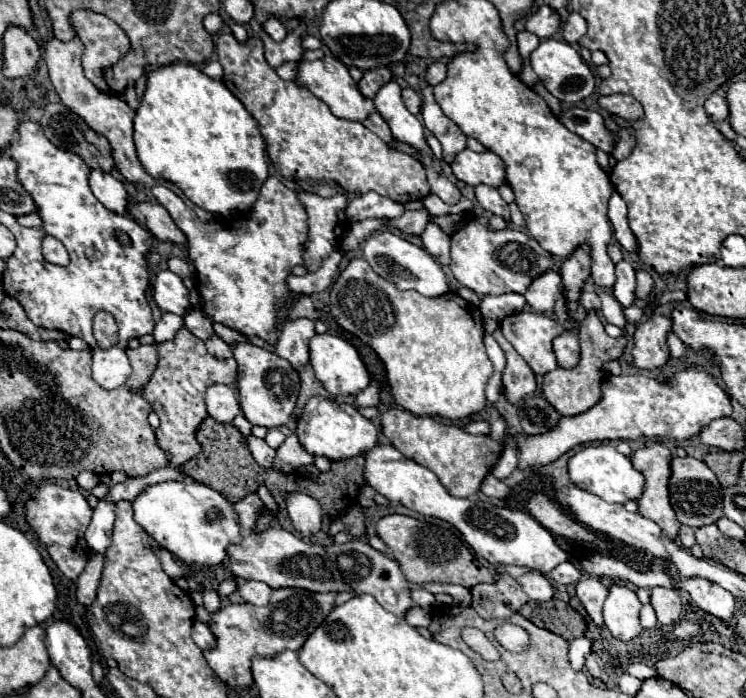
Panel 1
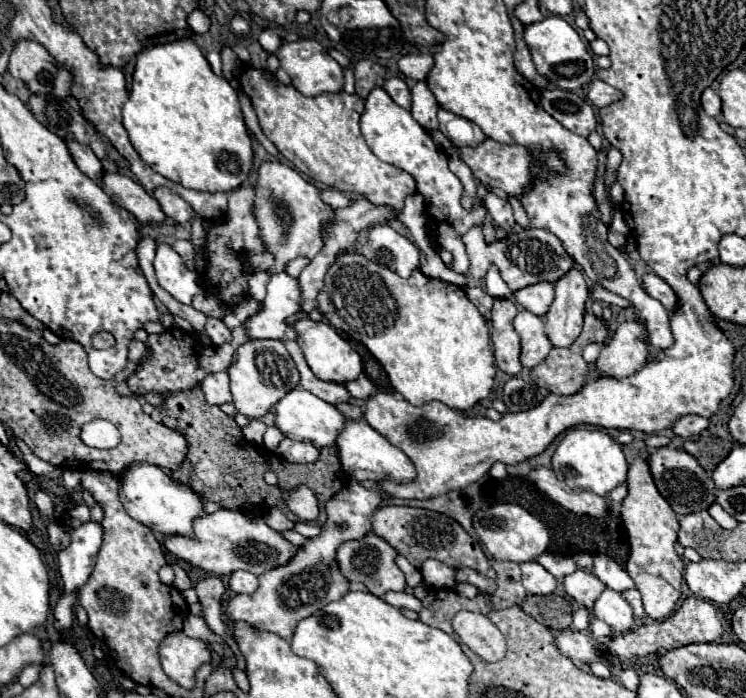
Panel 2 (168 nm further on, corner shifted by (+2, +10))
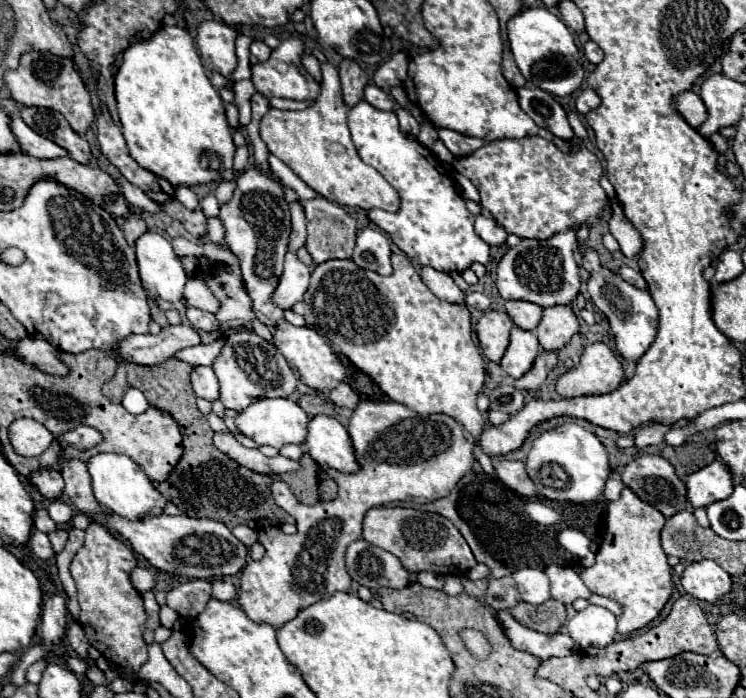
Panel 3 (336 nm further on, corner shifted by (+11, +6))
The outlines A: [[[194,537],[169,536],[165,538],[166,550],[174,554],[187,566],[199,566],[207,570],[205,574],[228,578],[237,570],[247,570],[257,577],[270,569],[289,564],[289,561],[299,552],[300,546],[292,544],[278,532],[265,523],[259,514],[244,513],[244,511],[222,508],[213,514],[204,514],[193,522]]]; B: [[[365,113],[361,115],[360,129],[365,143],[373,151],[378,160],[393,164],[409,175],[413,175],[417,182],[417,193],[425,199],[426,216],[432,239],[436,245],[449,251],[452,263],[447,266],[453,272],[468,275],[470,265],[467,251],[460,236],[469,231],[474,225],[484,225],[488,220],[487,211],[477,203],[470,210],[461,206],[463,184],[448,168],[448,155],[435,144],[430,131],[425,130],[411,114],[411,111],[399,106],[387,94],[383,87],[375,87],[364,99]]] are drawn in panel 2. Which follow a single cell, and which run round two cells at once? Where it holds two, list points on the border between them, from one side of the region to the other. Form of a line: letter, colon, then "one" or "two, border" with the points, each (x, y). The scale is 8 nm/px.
A: one
B: one

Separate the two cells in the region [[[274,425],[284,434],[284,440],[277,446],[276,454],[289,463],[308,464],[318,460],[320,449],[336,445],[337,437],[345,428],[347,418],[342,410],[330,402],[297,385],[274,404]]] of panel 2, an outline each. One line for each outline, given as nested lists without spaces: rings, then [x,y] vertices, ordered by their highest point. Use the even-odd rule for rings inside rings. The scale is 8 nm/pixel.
[[[300,385],[282,396],[281,400],[274,404],[273,411],[274,425],[283,432],[284,437],[300,442],[310,442],[318,449],[336,445],[337,437],[341,434],[342,428],[345,428],[345,423],[348,420],[343,416],[342,410],[337,408],[337,405],[325,402]]]
[[[284,437],[284,440],[277,446],[276,454],[289,463],[308,464],[318,460],[320,449],[315,448],[310,442],[300,442]]]

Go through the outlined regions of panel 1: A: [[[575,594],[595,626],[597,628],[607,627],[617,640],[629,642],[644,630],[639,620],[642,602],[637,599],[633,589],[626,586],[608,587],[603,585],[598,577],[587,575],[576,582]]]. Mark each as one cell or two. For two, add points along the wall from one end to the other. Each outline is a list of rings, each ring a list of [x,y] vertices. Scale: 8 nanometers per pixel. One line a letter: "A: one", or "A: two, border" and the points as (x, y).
A: two, border (609, 587), (601, 607), (604, 626)

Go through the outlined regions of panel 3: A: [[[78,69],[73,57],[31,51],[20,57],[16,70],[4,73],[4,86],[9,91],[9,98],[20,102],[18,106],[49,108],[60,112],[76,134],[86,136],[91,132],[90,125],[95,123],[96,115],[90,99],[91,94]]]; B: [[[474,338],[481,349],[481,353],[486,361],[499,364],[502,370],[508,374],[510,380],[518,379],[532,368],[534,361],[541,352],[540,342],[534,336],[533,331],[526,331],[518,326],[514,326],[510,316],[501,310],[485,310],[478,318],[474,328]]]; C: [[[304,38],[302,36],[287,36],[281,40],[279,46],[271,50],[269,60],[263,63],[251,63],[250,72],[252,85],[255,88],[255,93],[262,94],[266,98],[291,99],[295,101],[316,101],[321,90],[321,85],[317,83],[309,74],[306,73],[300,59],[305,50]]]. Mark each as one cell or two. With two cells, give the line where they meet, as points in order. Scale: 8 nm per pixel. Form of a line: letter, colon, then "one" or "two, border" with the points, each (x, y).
A: one
B: two, border (513, 325), (510, 328), (508, 343), (499, 363)
C: one

